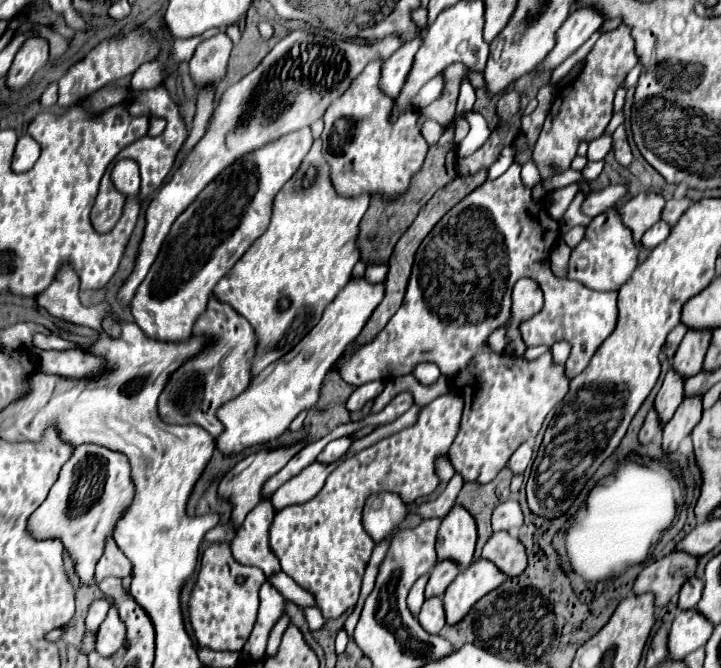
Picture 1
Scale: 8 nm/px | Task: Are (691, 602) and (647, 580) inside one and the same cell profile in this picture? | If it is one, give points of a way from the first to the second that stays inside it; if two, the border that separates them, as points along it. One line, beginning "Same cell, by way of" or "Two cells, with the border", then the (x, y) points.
Two cells, with the border (679, 594), (680, 589), (688, 582), (688, 579), (692, 579), (692, 577), (695, 576)

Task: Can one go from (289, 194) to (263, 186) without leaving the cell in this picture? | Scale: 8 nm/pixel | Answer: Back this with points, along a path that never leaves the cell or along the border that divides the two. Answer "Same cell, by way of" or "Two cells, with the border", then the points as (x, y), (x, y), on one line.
Two cells, with the border (236, 261), (248, 251), (252, 243), (255, 243), (266, 232), (272, 218), (273, 202), (276, 195), (300, 168), (304, 157), (312, 148), (313, 140)

